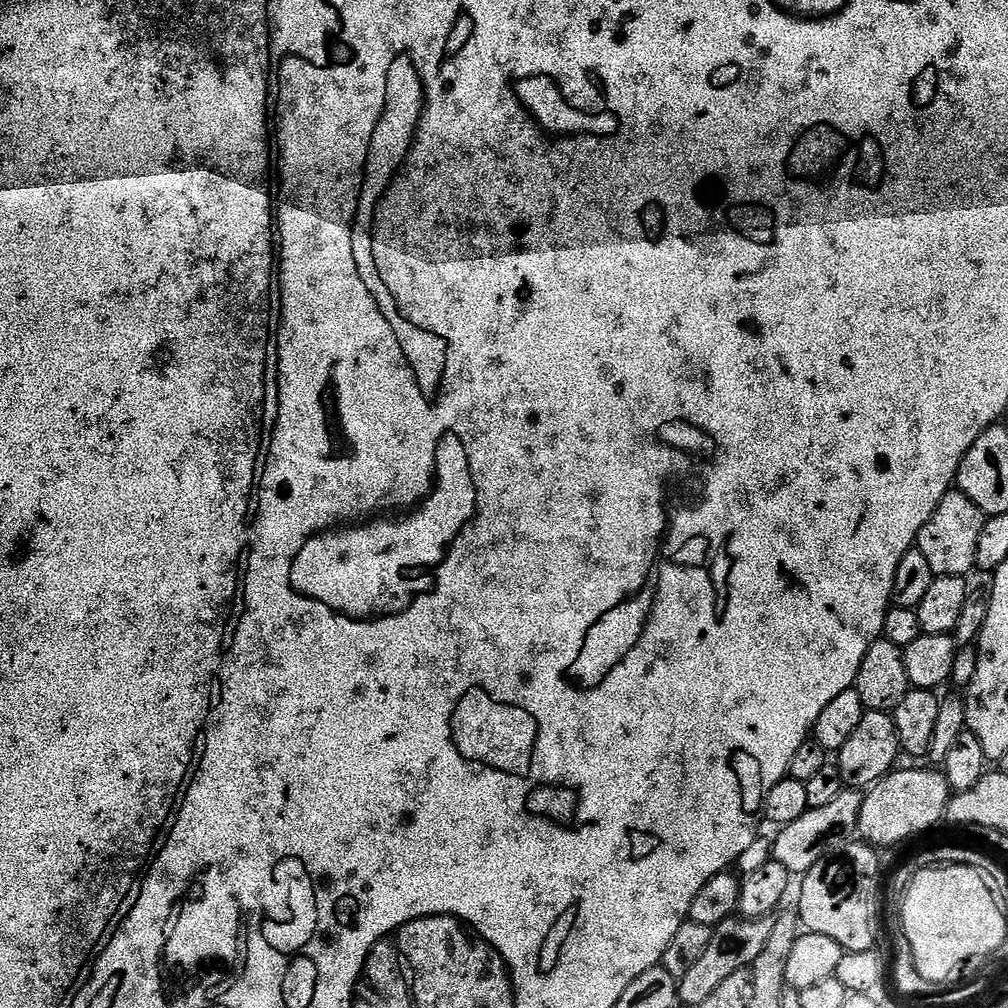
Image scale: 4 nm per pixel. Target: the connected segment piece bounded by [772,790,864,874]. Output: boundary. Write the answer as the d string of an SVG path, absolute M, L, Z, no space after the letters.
M845 790L827 806L809 808L796 822L781 827L774 836L772 854L792 874L808 872L822 857L837 852L857 835L860 827L860 811L864 796L856 790Z

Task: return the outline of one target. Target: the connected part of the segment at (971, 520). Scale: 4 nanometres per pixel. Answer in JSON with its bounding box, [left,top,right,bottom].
[915,490,985,576]

